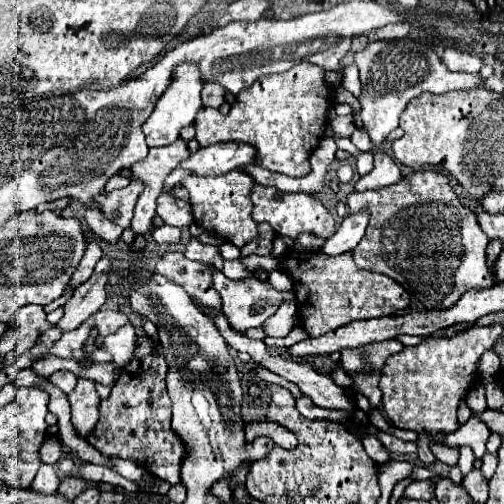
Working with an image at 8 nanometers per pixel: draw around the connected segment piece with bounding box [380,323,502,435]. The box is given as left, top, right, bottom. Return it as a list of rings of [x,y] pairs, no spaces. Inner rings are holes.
[[[488,325],[458,333],[454,337],[438,337],[422,341],[414,347],[404,347],[400,353],[388,357],[384,375],[380,379],[382,409],[394,427],[410,431],[428,431],[430,435],[444,431],[456,431],[458,419],[456,409],[460,399],[476,383],[476,363],[486,349],[492,349],[496,339],[502,335],[502,325]]]

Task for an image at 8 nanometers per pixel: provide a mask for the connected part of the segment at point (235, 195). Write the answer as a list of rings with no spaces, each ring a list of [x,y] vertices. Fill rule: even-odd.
[[[236,169],[232,173],[218,175],[218,177],[186,177],[182,185],[192,195],[194,223],[200,225],[204,231],[224,237],[236,247],[244,247],[248,241],[258,237],[258,223],[250,217],[252,215],[250,193],[256,181],[246,171]]]

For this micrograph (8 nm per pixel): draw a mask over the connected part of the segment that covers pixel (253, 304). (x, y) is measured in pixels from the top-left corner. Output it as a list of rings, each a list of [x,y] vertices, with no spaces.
[[[214,271],[214,287],[222,295],[222,313],[230,321],[230,327],[238,333],[244,333],[250,327],[260,327],[270,315],[276,313],[278,305],[284,299],[294,297],[292,291],[290,293],[276,291],[268,281],[260,281],[256,277],[246,277],[246,279],[240,279],[240,281],[232,281],[222,271]]]

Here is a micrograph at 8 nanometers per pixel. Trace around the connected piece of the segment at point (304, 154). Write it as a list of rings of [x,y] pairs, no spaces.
[[[298,63],[290,71],[260,77],[236,95],[228,115],[202,107],[194,121],[196,141],[200,147],[228,141],[248,143],[256,147],[256,165],[292,177],[308,175],[310,155],[326,137],[328,113],[334,103],[334,89],[324,81],[324,75],[326,71],[322,67]]]

